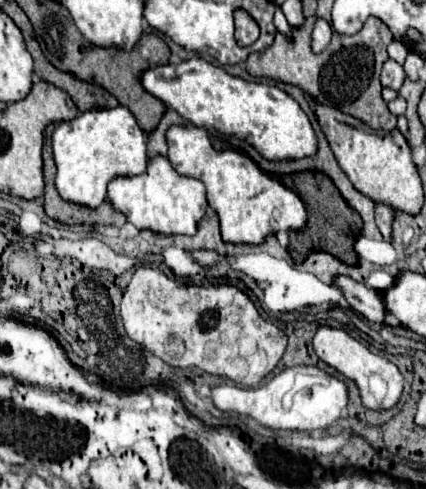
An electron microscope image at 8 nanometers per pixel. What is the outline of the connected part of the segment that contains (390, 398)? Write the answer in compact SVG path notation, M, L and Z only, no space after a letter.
M322 326L314 336L314 352L328 366L336 368L348 380L356 382L362 404L368 410L390 410L398 404L402 388L404 388L404 378L402 378L400 370L390 360L372 354L366 346L362 346L358 340L354 340L348 332L338 330L338 328Z

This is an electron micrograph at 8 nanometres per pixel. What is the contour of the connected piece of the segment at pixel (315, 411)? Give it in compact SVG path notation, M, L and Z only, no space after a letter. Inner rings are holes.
M292 366L258 388L232 384L212 386L214 406L222 412L240 412L272 430L318 430L336 422L348 404L346 384L316 366Z

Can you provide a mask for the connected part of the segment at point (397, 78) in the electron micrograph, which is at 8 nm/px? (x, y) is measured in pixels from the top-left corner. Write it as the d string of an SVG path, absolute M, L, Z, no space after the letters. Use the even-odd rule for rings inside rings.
M386 60L380 74L381 85L388 86L392 90L400 90L404 80L406 80L404 68L398 62L394 62L394 60Z

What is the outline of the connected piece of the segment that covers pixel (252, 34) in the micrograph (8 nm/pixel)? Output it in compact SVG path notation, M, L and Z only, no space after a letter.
M236 10L234 20L236 20L236 42L240 46L250 46L260 34L258 24L244 10Z

